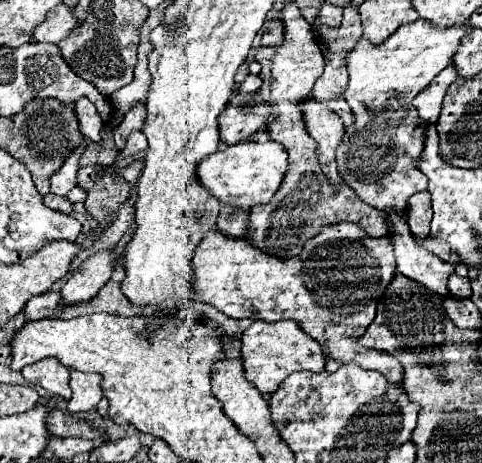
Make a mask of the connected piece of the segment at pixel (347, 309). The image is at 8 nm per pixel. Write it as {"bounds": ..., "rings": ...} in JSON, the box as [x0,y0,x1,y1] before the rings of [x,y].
{"bounds":[192,222,404,384],"rings":[[[340,222],[334,226],[324,226],[318,236],[310,238],[304,244],[300,256],[280,260],[268,254],[260,254],[258,250],[252,250],[248,242],[224,238],[220,232],[212,230],[212,234],[208,234],[208,238],[204,238],[204,242],[200,244],[200,250],[196,250],[194,270],[196,270],[196,290],[192,294],[192,300],[208,302],[226,316],[236,320],[250,318],[250,320],[276,322],[290,318],[298,322],[306,334],[310,334],[314,340],[320,342],[326,358],[340,362],[358,362],[368,370],[370,368],[378,370],[390,384],[402,384],[404,368],[394,356],[376,350],[370,352],[356,344],[358,338],[368,328],[368,324],[372,324],[376,314],[376,304],[396,274],[396,262],[394,262],[390,238],[372,238],[360,226],[352,222]]]}

